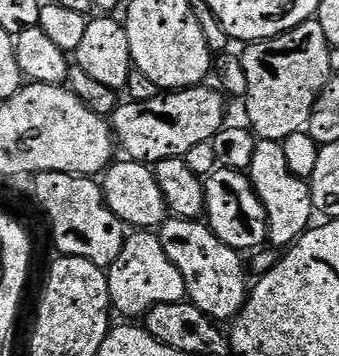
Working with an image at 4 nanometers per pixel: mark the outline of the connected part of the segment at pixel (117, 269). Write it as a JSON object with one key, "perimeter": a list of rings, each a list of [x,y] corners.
{"perimeter":[[[137,229],[126,238],[119,257],[107,269],[109,301],[114,312],[144,317],[155,305],[178,304],[186,298],[183,273],[163,253],[160,238],[152,230]]]}

